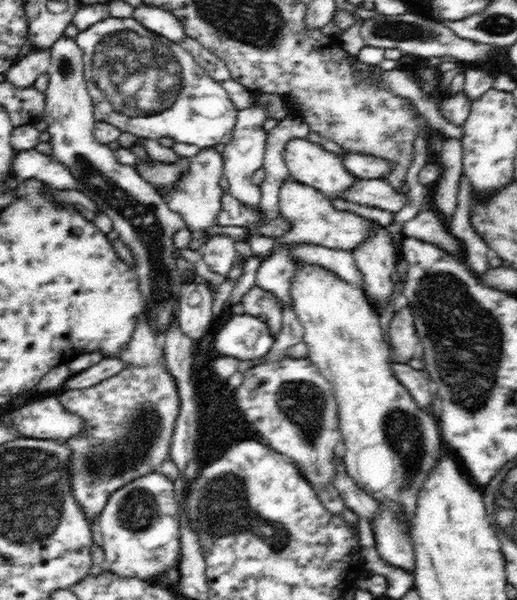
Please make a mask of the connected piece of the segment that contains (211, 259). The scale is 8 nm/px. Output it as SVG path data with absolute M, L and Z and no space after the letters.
M216 235L208 239L198 249L198 252L202 254L204 262L212 272L217 272L220 276L226 277L239 256L234 244L236 241L232 238Z

